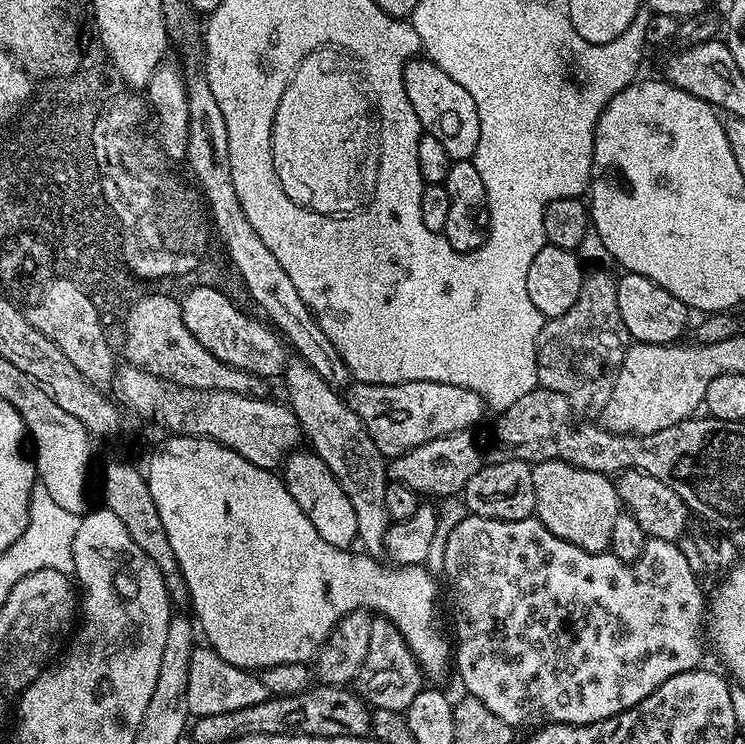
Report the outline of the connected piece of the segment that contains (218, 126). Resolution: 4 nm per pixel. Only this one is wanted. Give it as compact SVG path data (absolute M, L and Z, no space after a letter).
M203 47L190 49L184 56L183 81L190 122L188 163L195 165L196 172L199 172L195 181L198 188L211 197L208 206L214 212L213 226L220 234L219 239L228 253L231 265L242 276L249 301L253 305L256 303L265 312L263 315L270 321L271 327L287 341L291 351L292 348L296 351L293 353L299 359L305 360L333 388L343 389L350 380L346 362L338 354L334 342L326 338L322 326L316 321L316 315L306 306L306 302L302 302L302 294L298 294L294 282L290 282L290 274L278 266L278 258L274 258L266 242L254 234L254 226L250 226L250 220L238 202L238 192L234 190L234 178L230 174L230 138L226 134L226 118L218 107L218 98L214 98L214 90L210 90L210 82L205 75L205 60Z

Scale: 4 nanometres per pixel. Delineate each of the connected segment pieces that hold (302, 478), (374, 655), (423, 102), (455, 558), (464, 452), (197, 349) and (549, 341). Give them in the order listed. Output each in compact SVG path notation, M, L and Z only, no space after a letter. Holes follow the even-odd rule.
M297 450L285 459L282 465L282 479L286 490L294 497L294 502L302 506L302 514L314 522L314 530L330 542L330 546L351 549L358 540L358 522L354 515L354 506L346 498L346 490L338 486L338 478L330 474L330 466L322 462L311 450ZM353 543L353 544L352 544Z
M376 616L370 622L370 646L366 650L366 662L356 675L354 688L372 708L407 713L414 694L425 687L426 677L420 670L410 646L400 631L384 616Z
M413 58L404 65L404 85L406 98L410 98L414 114L418 114L421 129L442 142L452 161L472 160L478 152L479 120L477 106L470 98L469 91L458 86L445 71L427 58Z
M464 514L464 517L453 526L444 540L444 576L448 579L448 588L452 591L452 620L456 623L456 640L454 636L454 672L460 675L464 683L463 691L469 696L478 698L486 710L498 714L502 722L513 726L532 724L589 724L602 722L619 712L630 710L642 698L649 696L666 678L674 674L689 672L701 667L706 648L704 623L706 620L706 592L700 589L696 581L696 572L688 561L686 553L679 543L670 540L645 539L642 554L633 564L622 562L613 552L587 552L546 530L542 521L495 520L485 516Z
M471 431L446 434L442 438L434 438L430 442L422 442L422 446L414 446L414 450L410 450L406 454L391 457L387 461L389 481L393 484L410 486L410 490L414 490L424 498L432 498L428 496L459 497L464 491L466 482L470 482L470 478L474 478L474 474L478 474L478 470L482 466L480 448L476 445L476 440L472 435Z
M175 295L160 296L146 300L132 313L129 324L129 339L135 346L144 344L144 356L137 354L131 367L141 368L171 384L181 384L184 388L197 388L203 392L233 392L243 396L267 397L269 381L246 370L238 370L210 354L190 330L182 318L181 301Z
M608 272L585 275L578 302L561 316L545 319L536 343L536 383L548 392L577 396L590 407L603 410L614 388L614 378L630 347L630 337L618 314L617 277Z

